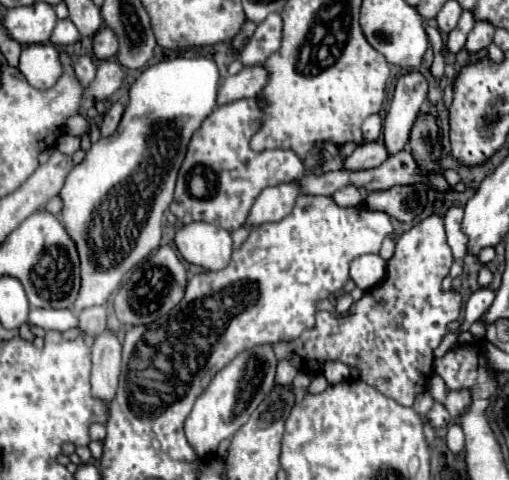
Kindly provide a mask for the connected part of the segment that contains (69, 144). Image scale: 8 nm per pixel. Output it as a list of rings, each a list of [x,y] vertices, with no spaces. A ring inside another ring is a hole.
[[[62,134],[60,140],[56,142],[56,150],[72,156],[76,150],[80,148],[80,136],[70,136],[70,134]]]

